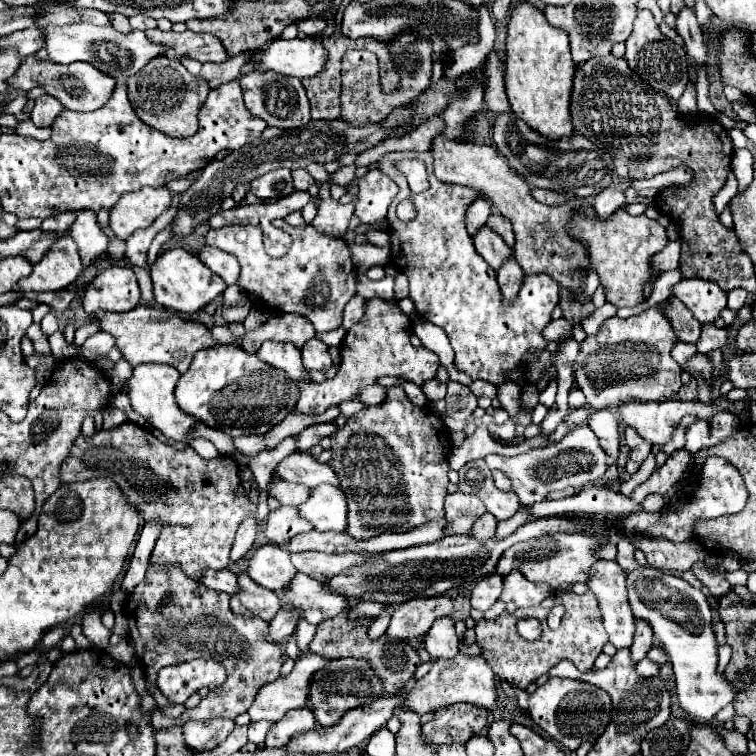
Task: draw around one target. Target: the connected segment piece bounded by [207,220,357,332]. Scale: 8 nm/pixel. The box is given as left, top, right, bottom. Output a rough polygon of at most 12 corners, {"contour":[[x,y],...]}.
{"contour":[[277,220],[283,258],[263,230],[229,224],[207,244],[241,264],[237,286],[267,310],[341,326],[355,296],[349,246]]}

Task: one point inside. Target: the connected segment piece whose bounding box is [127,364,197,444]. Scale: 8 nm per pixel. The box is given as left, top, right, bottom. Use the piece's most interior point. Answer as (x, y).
(151, 387)

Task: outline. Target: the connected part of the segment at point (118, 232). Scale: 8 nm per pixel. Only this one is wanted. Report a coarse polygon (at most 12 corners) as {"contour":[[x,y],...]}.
{"contour":[[141,188],[111,208],[109,226],[127,240],[169,208],[167,188]]}

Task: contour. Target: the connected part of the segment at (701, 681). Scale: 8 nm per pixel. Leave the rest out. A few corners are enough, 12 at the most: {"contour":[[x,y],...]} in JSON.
{"contour":[[627,574],[635,618],[673,662],[681,708],[713,720],[741,688],[717,670],[705,594]]}

